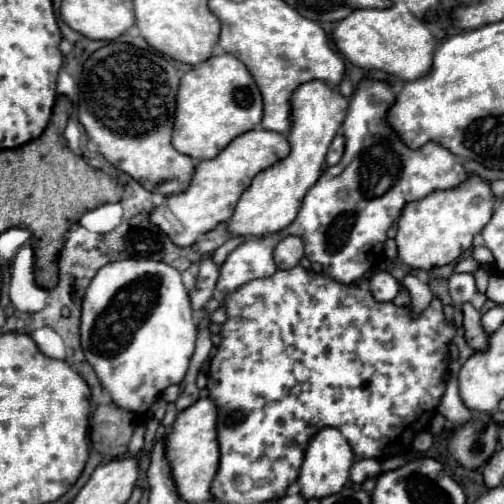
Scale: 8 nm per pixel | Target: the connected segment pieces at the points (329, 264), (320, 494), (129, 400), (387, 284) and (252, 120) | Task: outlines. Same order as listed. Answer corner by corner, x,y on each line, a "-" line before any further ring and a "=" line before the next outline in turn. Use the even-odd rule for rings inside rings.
364,78
358,90
360,94
352,96
342,122
342,132
346,136
342,172
332,174
332,170
328,170
318,178
304,196
296,220
286,230
264,238
250,238
228,256
216,284
222,294
236,290
248,280
272,276
277,271
274,248
290,234
304,240
306,258
322,264
324,274
342,284
354,284
384,260
386,234
408,202
422,200
434,190
450,190
466,182
468,174
460,158
448,148
438,142
428,142
412,150
400,140
398,132
388,124
388,110
396,102
396,94
386,82
-
344,194
348,198
342,198
=
324,428
320,430
308,444
306,448
306,456
304,456
304,464
298,476
298,484
300,484
300,494
306,500
312,498
326,498
330,494
338,494
338,490
344,488
350,468
354,464
354,456
352,456
352,448
346,442
346,438
336,430
336,428
=
128,258
110,262
98,270
82,298
80,344
88,364
94,368
102,388
110,394
114,406
126,406
136,416
148,414
158,396
172,384
180,384
188,362
194,354
198,326
190,308
188,290
182,284
180,272
164,262
146,258
=
376,272
368,280
368,288
372,290
372,294
378,302
390,302
390,300
396,298
396,294
400,290
400,284
388,272
=
230,54
212,56
186,72
180,80
176,98
176,124
172,146
194,160
214,158
222,146
228,146
238,134
254,130
262,122
262,94
252,74

